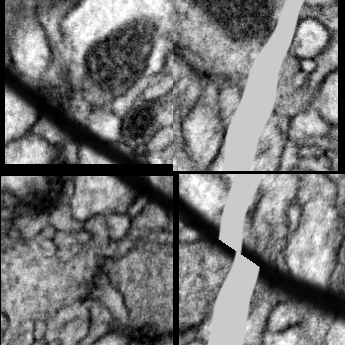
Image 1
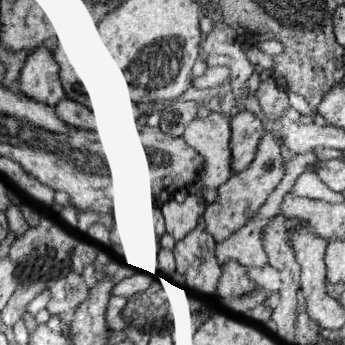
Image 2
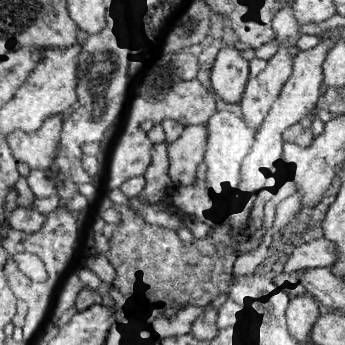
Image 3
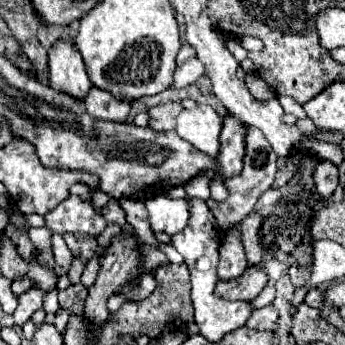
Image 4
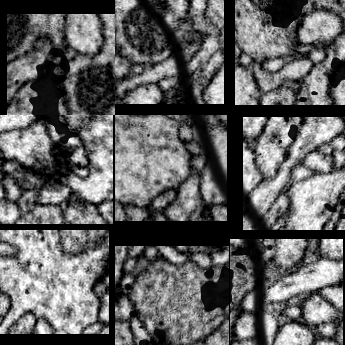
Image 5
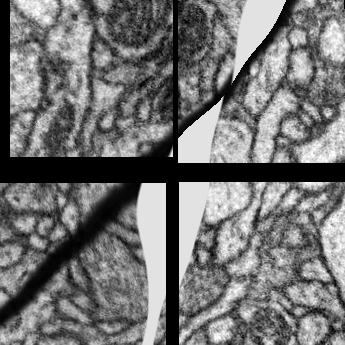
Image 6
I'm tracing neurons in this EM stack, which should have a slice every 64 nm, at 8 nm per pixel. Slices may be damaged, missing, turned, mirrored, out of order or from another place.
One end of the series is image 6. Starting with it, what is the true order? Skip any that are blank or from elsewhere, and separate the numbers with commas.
6, 3, 5, 1, 2, 4

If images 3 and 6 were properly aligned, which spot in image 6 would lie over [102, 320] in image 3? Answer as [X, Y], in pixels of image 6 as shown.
[73, 342]

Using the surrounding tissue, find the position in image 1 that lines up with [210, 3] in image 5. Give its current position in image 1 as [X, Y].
[186, 30]

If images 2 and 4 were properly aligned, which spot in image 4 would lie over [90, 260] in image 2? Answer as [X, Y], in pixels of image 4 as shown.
[89, 269]

